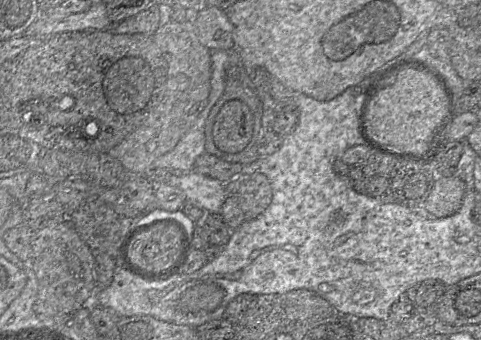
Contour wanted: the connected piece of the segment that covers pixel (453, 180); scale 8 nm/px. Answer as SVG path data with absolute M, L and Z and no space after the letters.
M437 177L424 201L424 207L436 218L447 217L459 210L464 194L465 183L459 177Z

